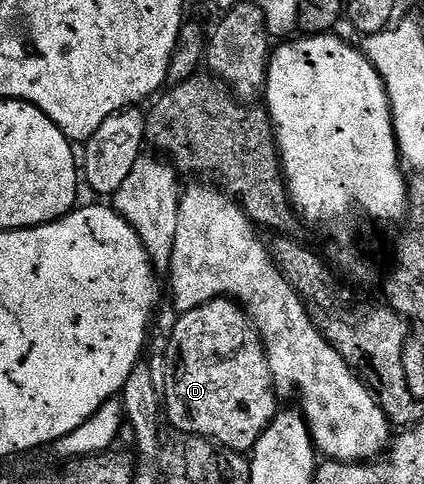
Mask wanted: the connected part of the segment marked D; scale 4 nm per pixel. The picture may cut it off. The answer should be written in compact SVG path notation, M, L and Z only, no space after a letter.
M220 299L208 302L191 312L183 312L177 317L178 321L174 324L174 329L170 332L170 345L166 348L166 384L164 380L164 416L178 432L187 432L187 437L203 436L205 440L213 440L214 443L222 445L224 448L230 448L234 452L243 454L253 453L256 442L262 437L268 425L272 423L275 416L280 411L280 397L274 390L274 379L272 370L268 366L266 351L262 345L262 339L257 330L254 329L254 323L247 316L245 308L241 304L228 300Z

